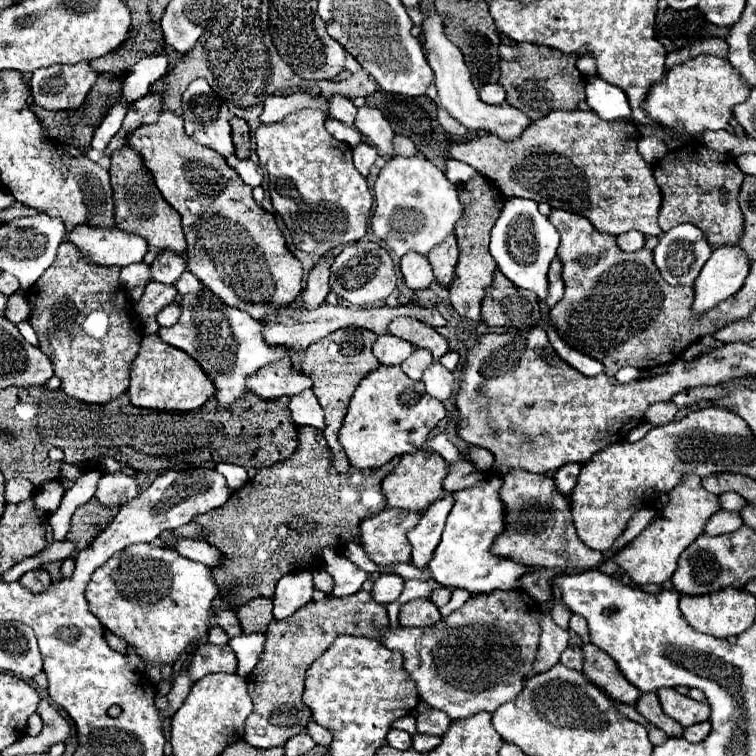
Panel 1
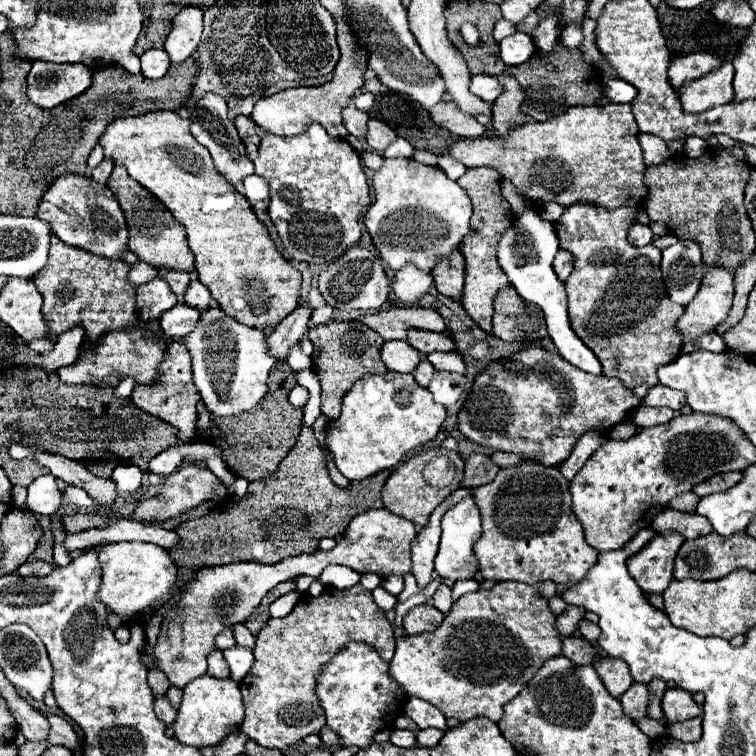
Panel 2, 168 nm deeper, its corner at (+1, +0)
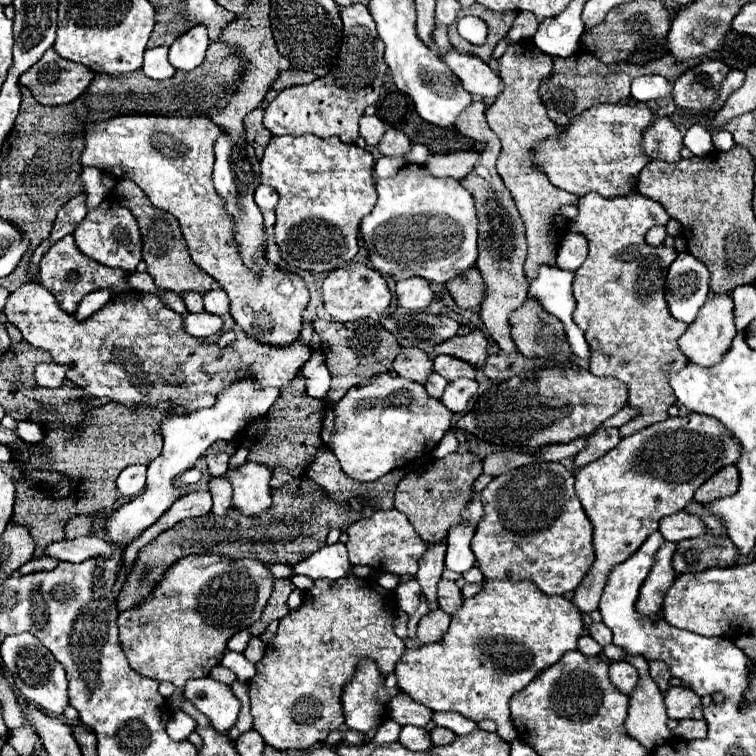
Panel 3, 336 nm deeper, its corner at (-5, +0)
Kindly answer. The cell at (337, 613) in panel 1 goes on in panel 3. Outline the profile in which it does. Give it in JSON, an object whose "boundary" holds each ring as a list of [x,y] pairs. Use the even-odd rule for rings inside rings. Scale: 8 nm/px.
{"boundary":[[[344,576],[342,580],[316,580],[310,590],[304,592],[302,606],[288,612],[274,638],[266,644],[264,658],[256,664],[256,676],[248,682],[250,688],[250,714],[254,718],[254,730],[260,732],[266,744],[278,750],[308,750],[316,742],[324,742],[328,732],[340,730],[344,724],[340,692],[352,678],[362,656],[376,660],[380,672],[388,676],[394,672],[396,660],[404,652],[404,642],[394,634],[392,622],[396,616],[394,598],[372,578]]]}

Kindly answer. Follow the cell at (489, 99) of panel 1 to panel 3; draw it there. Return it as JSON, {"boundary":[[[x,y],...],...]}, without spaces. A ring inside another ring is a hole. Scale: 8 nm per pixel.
{"boundary":[[[452,50],[446,56],[442,56],[442,60],[460,78],[464,90],[470,94],[476,94],[484,100],[492,100],[504,90],[500,76],[476,56],[460,54],[460,52]]]}

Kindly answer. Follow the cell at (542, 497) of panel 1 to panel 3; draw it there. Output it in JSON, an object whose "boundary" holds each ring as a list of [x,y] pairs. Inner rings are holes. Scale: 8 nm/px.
{"boundary":[[[536,462],[496,476],[480,494],[484,518],[472,538],[480,572],[488,580],[530,580],[544,594],[574,592],[594,564],[592,524],[574,492],[574,474],[560,462]]]}

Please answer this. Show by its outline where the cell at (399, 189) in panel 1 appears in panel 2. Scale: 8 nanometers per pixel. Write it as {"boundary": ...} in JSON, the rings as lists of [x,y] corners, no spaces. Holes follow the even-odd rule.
{"boundary":[[[386,158],[382,168],[376,170],[376,174],[372,178],[372,186],[376,192],[376,202],[370,204],[370,208],[364,216],[364,224],[368,228],[368,234],[372,236],[376,250],[380,252],[382,260],[394,272],[410,262],[424,272],[432,272],[432,268],[444,256],[450,256],[452,250],[460,248],[464,236],[470,232],[472,202],[470,202],[468,194],[436,166],[426,166],[420,162],[414,162],[412,158],[396,158],[396,160]]]}

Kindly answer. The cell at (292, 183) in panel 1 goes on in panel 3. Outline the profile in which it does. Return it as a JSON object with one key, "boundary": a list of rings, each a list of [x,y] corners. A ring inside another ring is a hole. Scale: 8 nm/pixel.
{"boundary":[[[304,134],[304,136],[272,136],[270,144],[266,146],[264,150],[264,156],[262,156],[262,162],[260,162],[260,168],[262,168],[262,184],[268,184],[272,186],[278,194],[280,194],[280,200],[278,200],[278,206],[276,206],[276,226],[274,226],[274,232],[276,232],[276,244],[280,246],[280,252],[282,252],[282,258],[294,266],[294,268],[302,268],[302,270],[308,270],[308,272],[316,272],[316,274],[324,274],[324,272],[332,272],[334,268],[340,268],[340,266],[346,266],[356,254],[358,254],[358,248],[360,248],[360,222],[366,214],[372,212],[374,204],[376,204],[376,188],[374,188],[374,172],[372,172],[372,166],[374,166],[374,158],[368,150],[356,146],[356,144],[346,144],[342,142],[340,138],[318,138],[314,134]]]}

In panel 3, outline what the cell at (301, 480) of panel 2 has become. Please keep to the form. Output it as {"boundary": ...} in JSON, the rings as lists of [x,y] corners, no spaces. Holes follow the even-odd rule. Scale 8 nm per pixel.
{"boundary":[[[302,474],[282,488],[272,490],[272,506],[258,516],[244,516],[236,508],[230,508],[220,518],[214,514],[206,514],[200,518],[182,520],[138,552],[140,564],[134,566],[130,582],[126,580],[118,596],[118,612],[130,610],[150,600],[150,594],[154,586],[160,584],[164,572],[190,554],[218,554],[232,560],[256,558],[264,564],[294,566],[314,554],[318,548],[322,548],[326,544],[326,534],[332,528],[346,532],[348,526],[360,518],[362,510],[354,510],[346,502],[338,504],[336,500],[330,500],[330,496],[322,488],[318,488],[318,484],[314,484],[308,474]]]}

